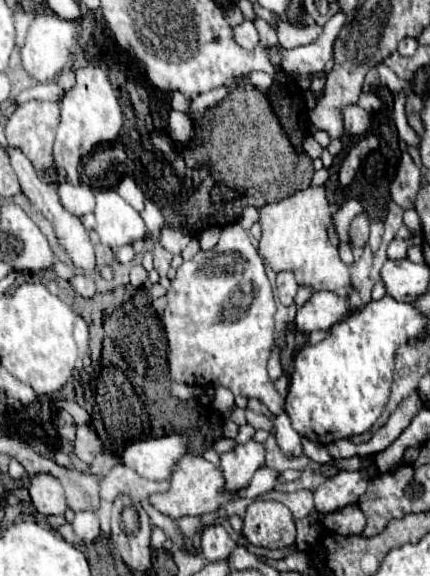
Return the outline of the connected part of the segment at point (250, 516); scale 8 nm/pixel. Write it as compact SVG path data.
M255 500L245 514L243 536L253 546L285 550L295 544L295 522L287 506L271 500Z

